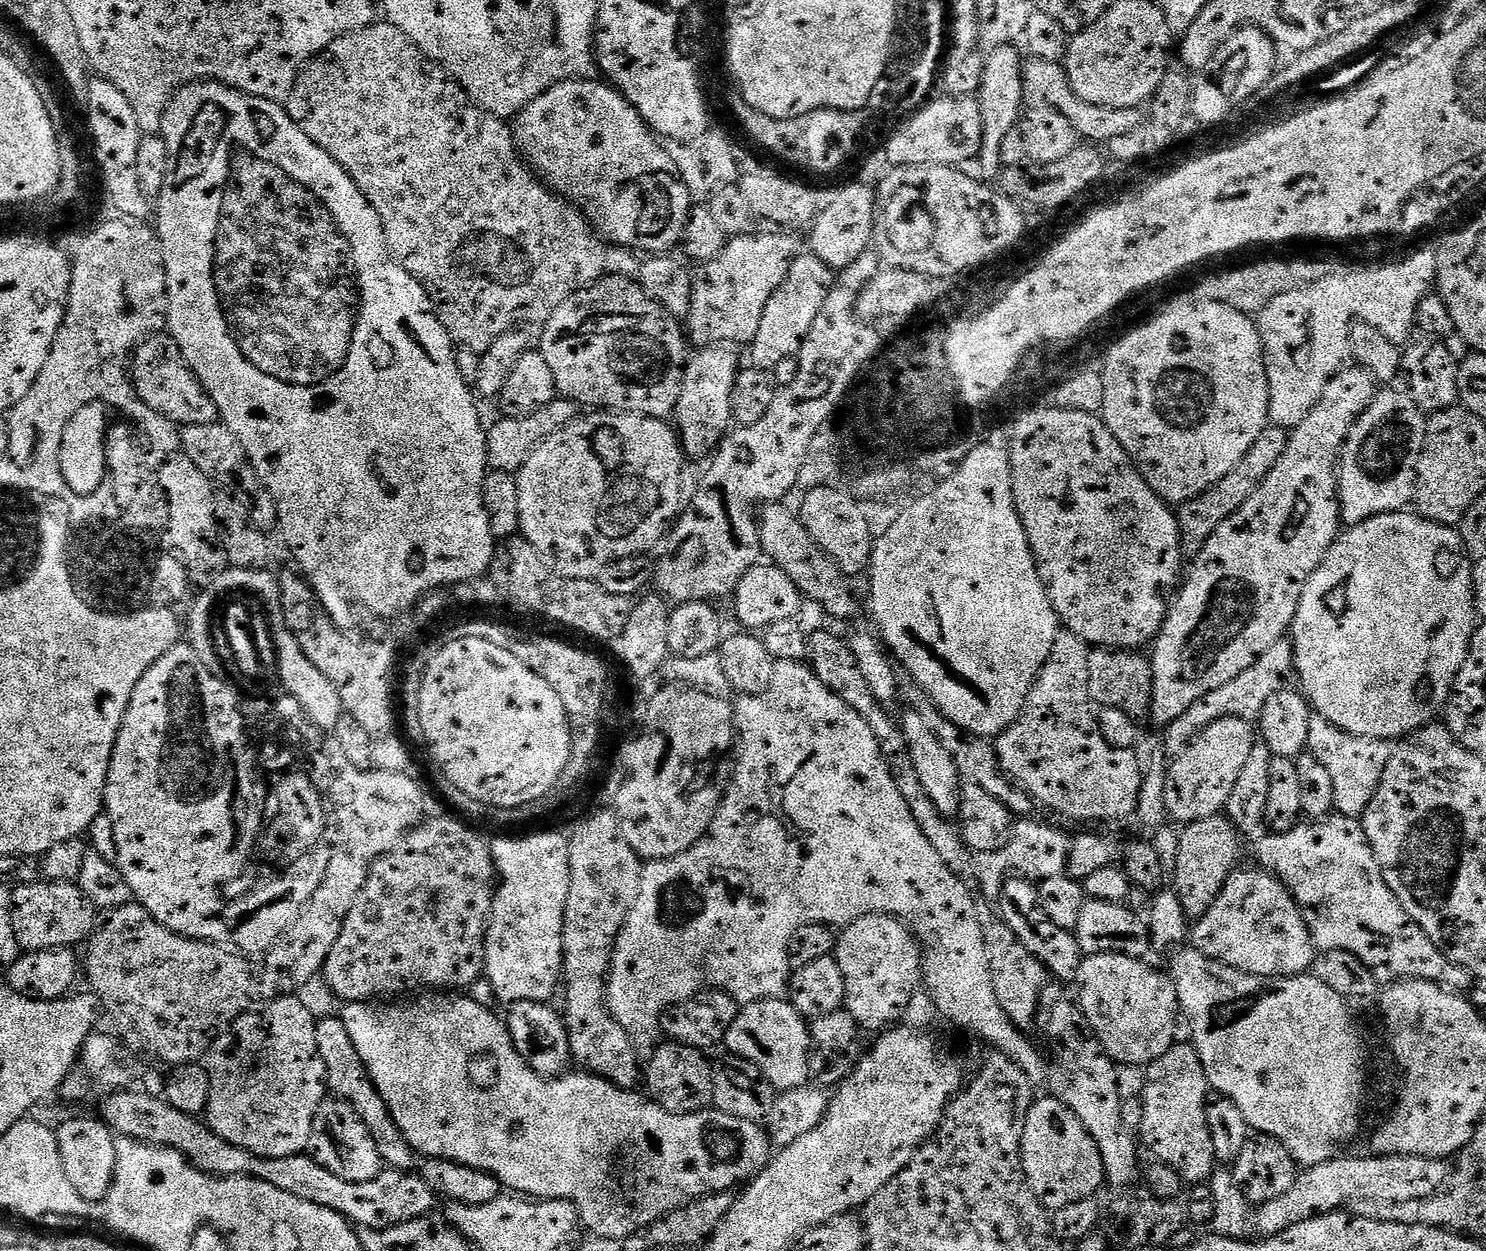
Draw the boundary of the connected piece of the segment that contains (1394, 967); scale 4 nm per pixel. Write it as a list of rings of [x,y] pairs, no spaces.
[[[1329,814],[1319,822],[1301,822],[1285,832],[1269,831],[1267,835],[1256,844],[1257,865],[1288,887],[1303,910],[1312,943],[1321,953],[1348,951],[1384,982],[1429,980],[1460,990],[1470,980],[1469,973],[1451,964],[1430,942],[1386,886],[1357,817]]]

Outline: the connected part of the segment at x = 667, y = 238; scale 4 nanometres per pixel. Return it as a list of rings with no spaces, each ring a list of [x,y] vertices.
[[[577,78],[574,80],[563,80],[561,84],[556,84],[550,90],[546,90],[534,102],[530,102],[519,114],[514,117],[514,135],[516,146],[520,150],[529,168],[535,175],[544,181],[545,185],[557,196],[563,196],[570,201],[574,207],[583,212],[588,223],[609,245],[621,244],[624,248],[637,248],[644,254],[668,254],[672,247],[679,245],[684,239],[684,232],[688,228],[688,218],[692,214],[694,201],[688,192],[687,186],[680,177],[679,167],[676,164],[676,157],[672,152],[668,153],[663,148],[665,145],[654,135],[651,128],[645,124],[638,114],[638,110],[627,100],[622,93],[607,83],[599,82],[595,84],[592,78]]]

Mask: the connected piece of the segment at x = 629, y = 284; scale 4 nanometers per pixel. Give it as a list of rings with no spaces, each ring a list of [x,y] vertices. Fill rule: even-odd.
[[[605,275],[581,292],[575,292],[562,302],[562,306],[558,306],[558,310],[554,310],[547,324],[543,325],[541,332],[544,333],[540,336],[538,350],[554,373],[556,390],[561,397],[588,410],[611,410],[617,414],[653,418],[671,417],[682,394],[684,367],[690,359],[685,329],[664,305],[650,299],[635,279],[623,280],[612,275]]]

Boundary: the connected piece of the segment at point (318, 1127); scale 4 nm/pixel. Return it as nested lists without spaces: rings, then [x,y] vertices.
[[[326,1098],[318,1106],[306,1152],[319,1164],[326,1166],[330,1174],[338,1174],[338,1178],[346,1178],[346,1182],[370,1182],[370,1178],[382,1171],[378,1146],[374,1146],[374,1138],[370,1138],[366,1122],[362,1122],[354,1106],[339,1098]]]

